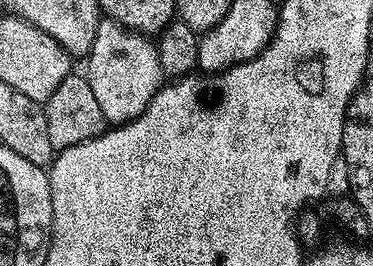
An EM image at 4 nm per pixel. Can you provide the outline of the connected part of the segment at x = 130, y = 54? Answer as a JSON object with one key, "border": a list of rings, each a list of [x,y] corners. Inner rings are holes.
{"border":[[[107,17],[101,18],[94,33],[94,45],[90,45],[86,63],[90,90],[102,108],[102,117],[108,125],[123,125],[138,118],[146,105],[154,101],[166,79],[162,65],[158,65],[155,42],[149,36],[123,27]]]}

